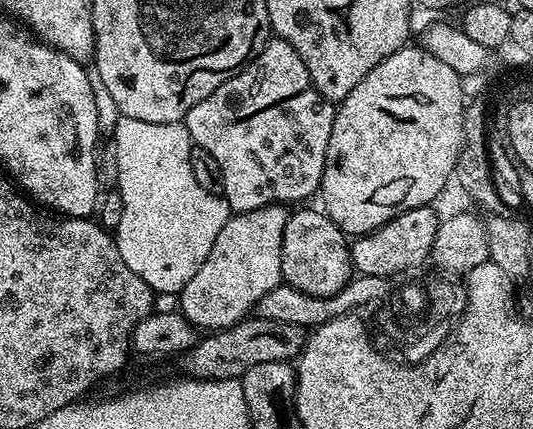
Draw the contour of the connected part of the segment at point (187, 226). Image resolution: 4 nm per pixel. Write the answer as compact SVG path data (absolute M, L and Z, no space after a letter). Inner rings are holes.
M124 117L118 120L113 131L113 143L117 146L115 187L123 197L123 217L119 217L119 225L115 228L117 248L127 266L139 273L149 287L180 289L195 277L195 273L199 273L199 265L207 261L207 253L211 253L219 229L223 229L229 220L229 205L221 195L207 193L207 189L195 181L195 173L191 173L191 140L184 122L152 123Z

